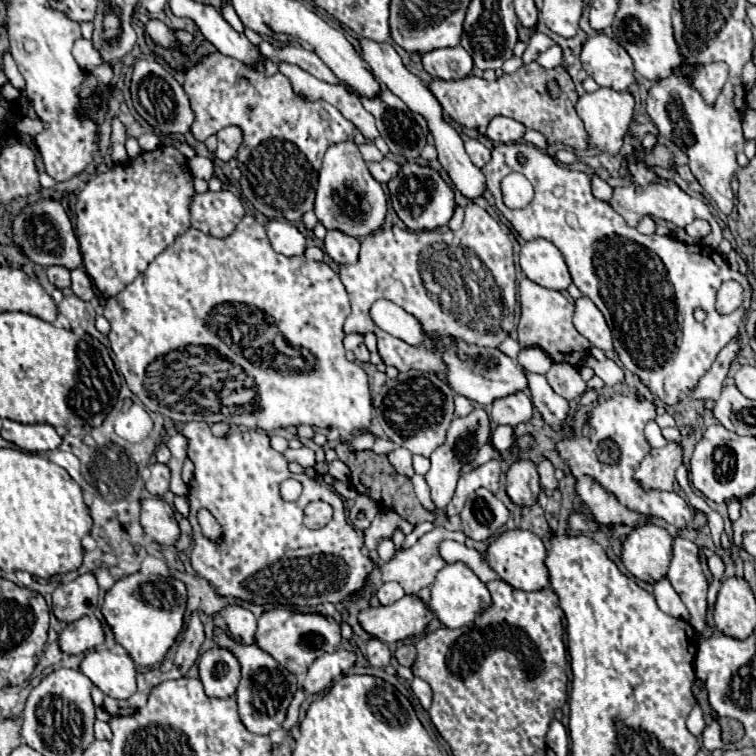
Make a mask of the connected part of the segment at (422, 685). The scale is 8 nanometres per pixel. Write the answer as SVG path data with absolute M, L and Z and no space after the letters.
M415 678L413 682L411 682L411 690L413 690L413 694L417 696L417 700L421 702L421 706L425 708L425 710L429 710L429 706L431 706L431 686L425 682L425 680L421 680L421 678Z

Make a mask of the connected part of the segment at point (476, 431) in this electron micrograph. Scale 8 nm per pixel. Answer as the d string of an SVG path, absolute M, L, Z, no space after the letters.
M475 408L469 416L465 418L455 418L449 426L449 432L447 432L447 440L443 446L439 446L433 454L431 454L431 468L429 472L425 474L425 480L427 484L431 486L431 500L435 504L435 508L445 508L449 502L451 502L451 496L455 492L455 484L459 480L459 472L461 472L461 466L467 462L467 460L475 460L477 456L477 450L489 442L489 436L491 436L491 422L489 422L489 416L483 408Z

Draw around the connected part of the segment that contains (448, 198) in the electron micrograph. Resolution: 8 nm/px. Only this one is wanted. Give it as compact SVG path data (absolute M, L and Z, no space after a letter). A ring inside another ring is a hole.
M407 162L401 166L399 176L395 180L391 180L387 186L391 192L391 204L397 212L397 216L411 230L435 230L435 228L447 226L447 222L453 216L453 208L455 208L453 190L429 166L419 166L415 162Z

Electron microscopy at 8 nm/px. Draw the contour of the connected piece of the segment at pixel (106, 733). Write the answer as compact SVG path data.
M96 720L94 723L94 736L97 740L111 739L112 731L109 723Z

